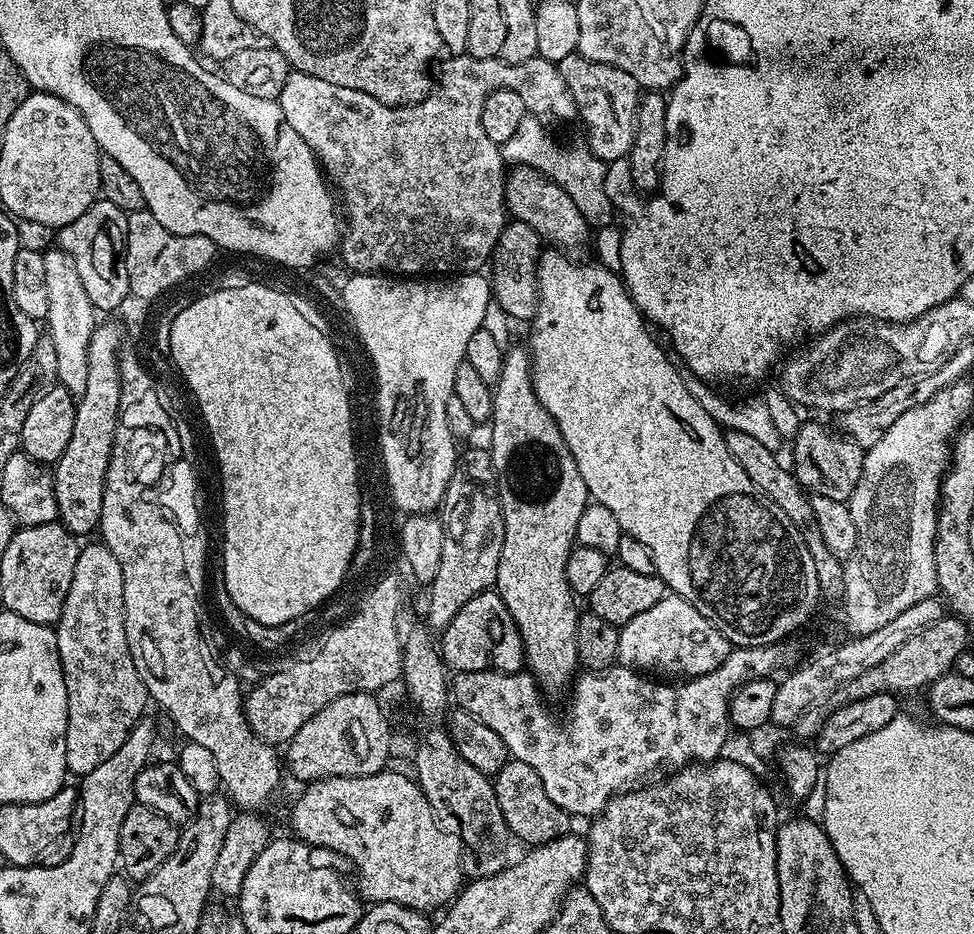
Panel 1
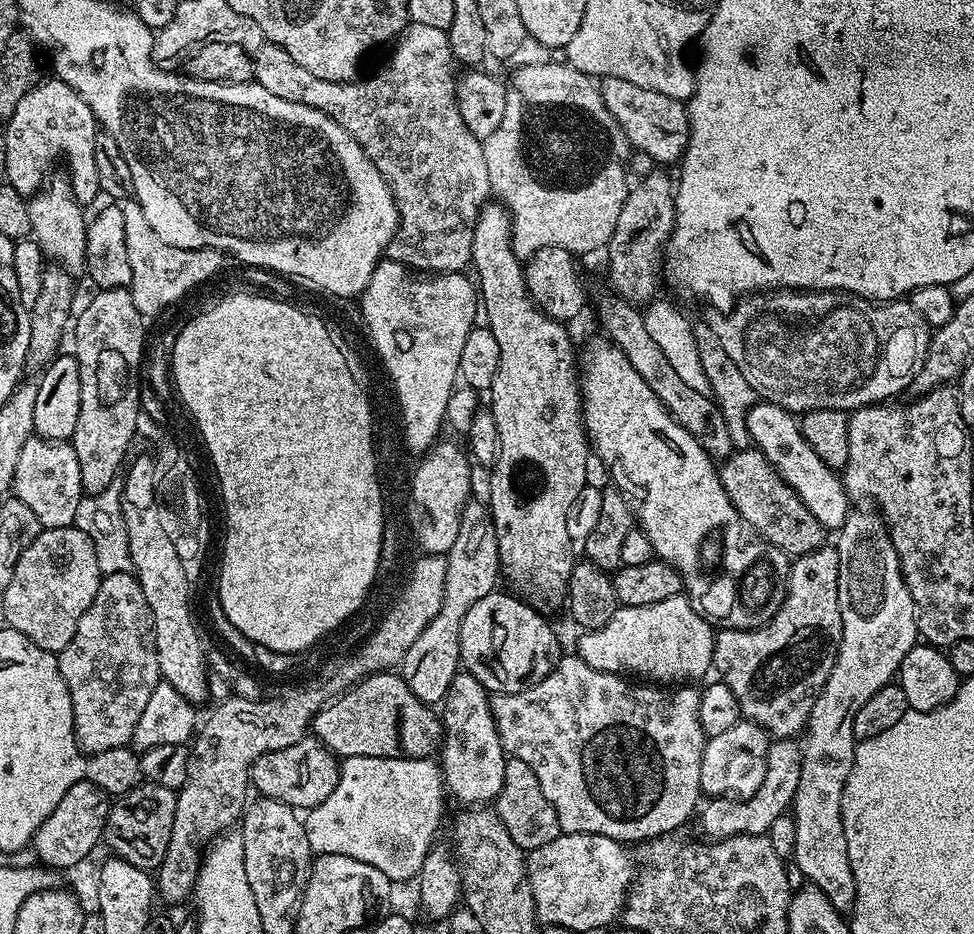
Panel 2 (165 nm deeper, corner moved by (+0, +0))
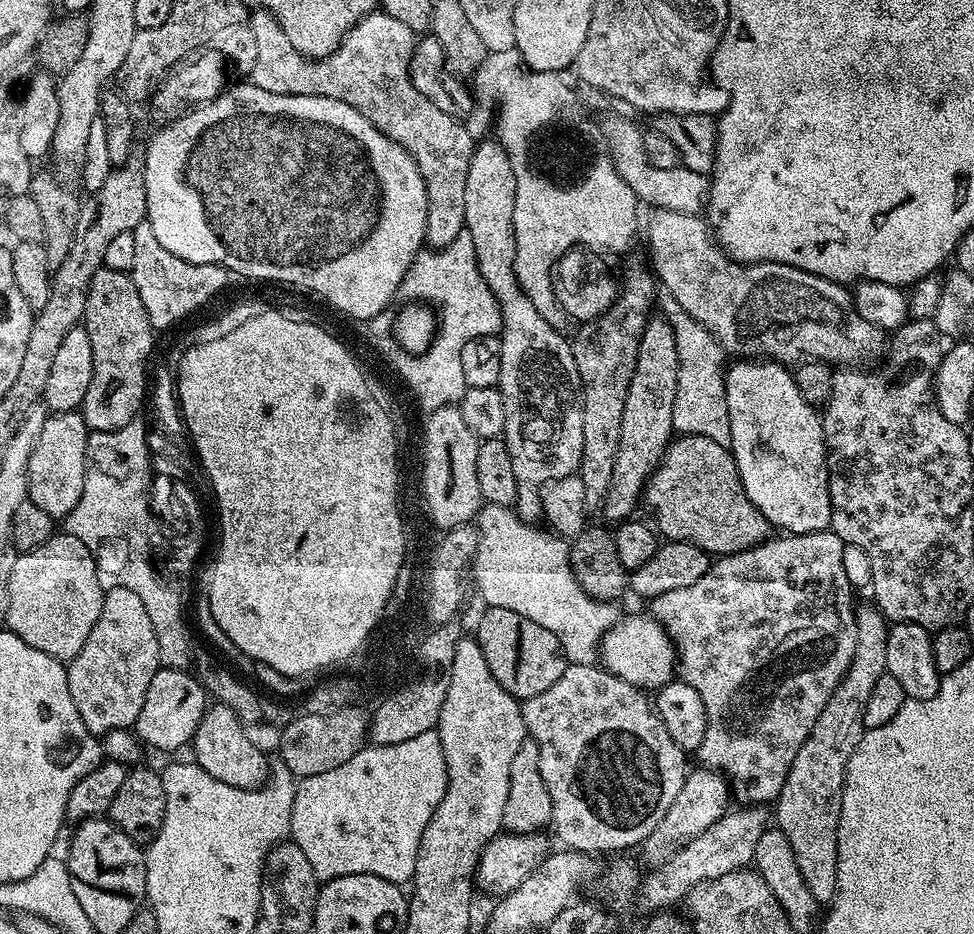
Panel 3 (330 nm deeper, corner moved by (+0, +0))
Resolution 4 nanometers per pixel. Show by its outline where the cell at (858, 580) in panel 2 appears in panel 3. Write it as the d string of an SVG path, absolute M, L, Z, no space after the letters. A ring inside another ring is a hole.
M861 607L856 613L856 625L858 626L858 638L854 646L854 658L834 694L830 694L830 702L818 714L818 722L814 722L814 730L802 742L798 754L794 758L794 766L786 778L786 786L782 786L780 796L774 802L774 824L780 828L797 859L798 869L802 878L809 887L810 894L814 896L820 906L831 905L836 896L836 883L838 882L838 822L840 821L840 807L842 806L842 794L844 793L844 779L850 762L850 754L858 746L858 742L864 737L864 711L870 693L874 691L874 685L878 678L886 675L886 638L890 627L889 621L884 619L882 613L875 607Z

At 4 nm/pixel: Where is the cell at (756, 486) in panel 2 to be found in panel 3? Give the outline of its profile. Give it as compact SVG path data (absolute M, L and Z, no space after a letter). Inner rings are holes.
M684 434L673 439L665 448L656 471L648 477L642 500L645 505L648 503L652 511L651 523L665 541L693 544L716 558L758 546L770 536L767 518L756 509L754 502L750 502L750 498L746 498L746 490L731 451L725 445L714 442L714 438Z

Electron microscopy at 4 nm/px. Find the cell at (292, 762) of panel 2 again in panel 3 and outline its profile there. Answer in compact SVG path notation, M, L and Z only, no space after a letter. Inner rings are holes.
M213 703L211 707L205 711L202 722L198 726L196 733L192 735L190 741L190 749L194 755L194 762L206 774L210 774L210 778L214 778L218 782L226 782L226 786L234 786L235 788L259 788L270 775L269 757L264 757L264 752L247 736L245 725L234 714L234 710L230 710L225 704Z

